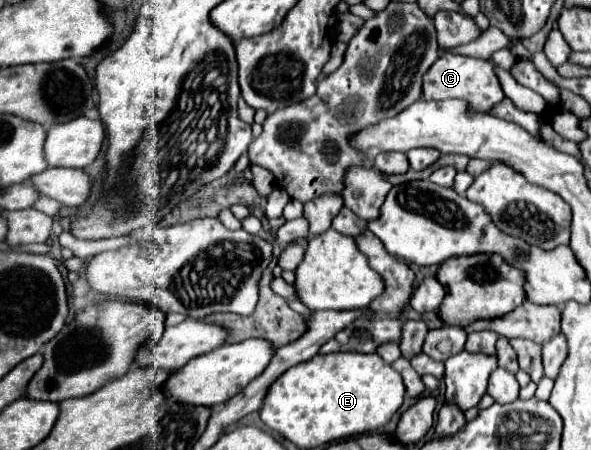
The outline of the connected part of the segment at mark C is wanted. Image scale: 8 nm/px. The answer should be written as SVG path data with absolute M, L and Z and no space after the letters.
M442 55L424 75L424 95L422 99L464 99L474 111L490 111L504 99L504 91L500 87L494 65L486 59L466 57L466 55Z

